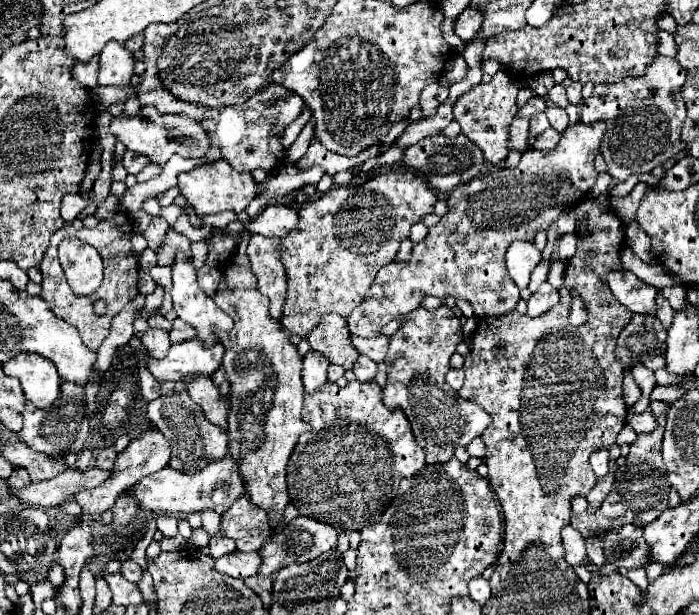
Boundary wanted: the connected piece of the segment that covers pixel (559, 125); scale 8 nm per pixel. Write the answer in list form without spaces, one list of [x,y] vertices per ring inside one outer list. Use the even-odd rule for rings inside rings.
[[[551,104],[551,106],[547,106],[545,114],[547,114],[547,118],[549,118],[549,122],[551,122],[551,126],[553,126],[555,130],[563,132],[563,130],[569,126],[569,118],[567,118],[565,108],[559,108],[559,106],[553,106],[553,104]]]

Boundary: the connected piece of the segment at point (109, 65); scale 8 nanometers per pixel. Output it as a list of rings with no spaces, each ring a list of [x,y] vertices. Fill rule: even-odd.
[[[107,42],[99,54],[99,86],[125,86],[133,74],[133,54],[117,42]]]

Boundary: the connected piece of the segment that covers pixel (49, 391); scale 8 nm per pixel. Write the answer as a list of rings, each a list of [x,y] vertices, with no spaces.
[[[19,354],[3,364],[5,374],[19,378],[27,402],[37,408],[47,408],[61,396],[61,380],[53,362],[39,354]]]

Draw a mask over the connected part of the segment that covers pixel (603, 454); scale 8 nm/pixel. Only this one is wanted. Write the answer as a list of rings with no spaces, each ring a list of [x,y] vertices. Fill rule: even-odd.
[[[599,450],[599,452],[591,454],[589,464],[591,464],[595,476],[603,476],[603,474],[607,474],[607,472],[609,472],[609,468],[607,468],[607,464],[609,464],[609,452],[607,452],[607,450]]]

